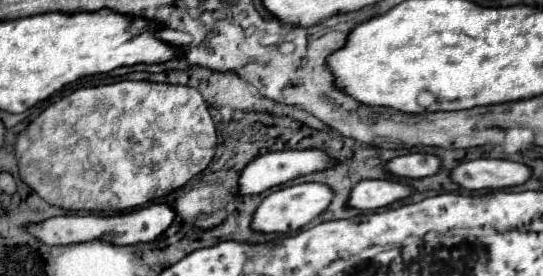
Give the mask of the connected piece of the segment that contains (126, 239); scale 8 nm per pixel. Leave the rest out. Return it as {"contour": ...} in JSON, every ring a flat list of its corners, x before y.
{"contour":[[152,204,148,208,140,208,134,212,126,214,114,214,114,216,56,216,48,218,38,224,30,224,28,232,40,240,42,244,48,246,64,246,64,244,80,244,80,242,90,242,90,240,104,240,110,244,126,246,126,244,138,244,138,242,152,242,156,236,160,236,174,220,174,210,166,204]]}

